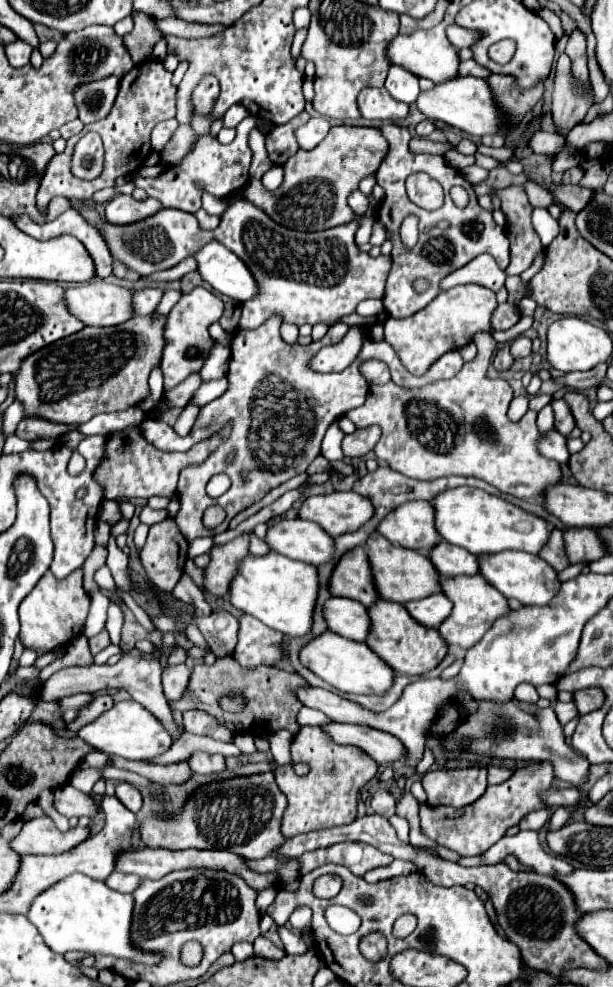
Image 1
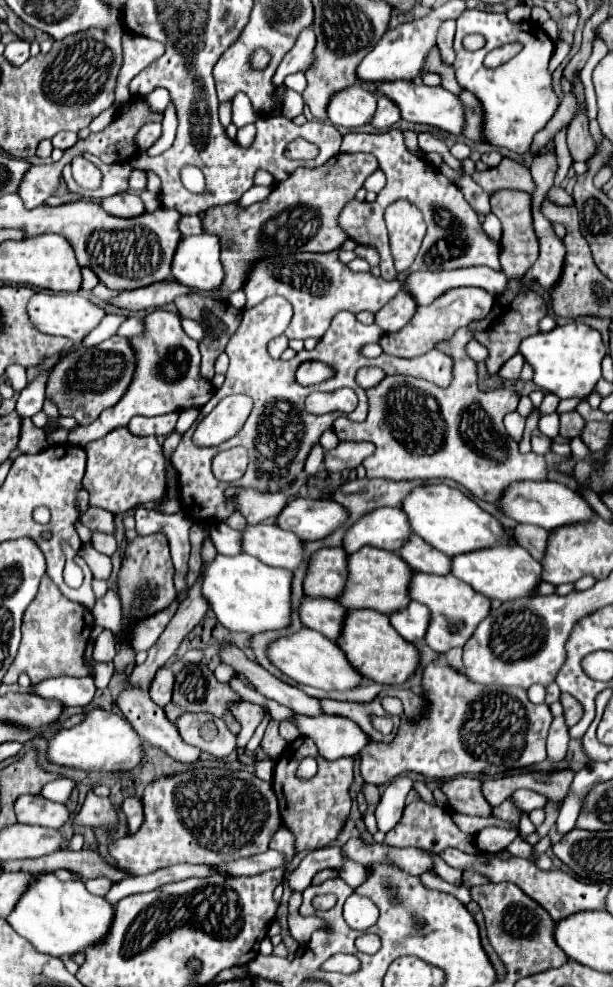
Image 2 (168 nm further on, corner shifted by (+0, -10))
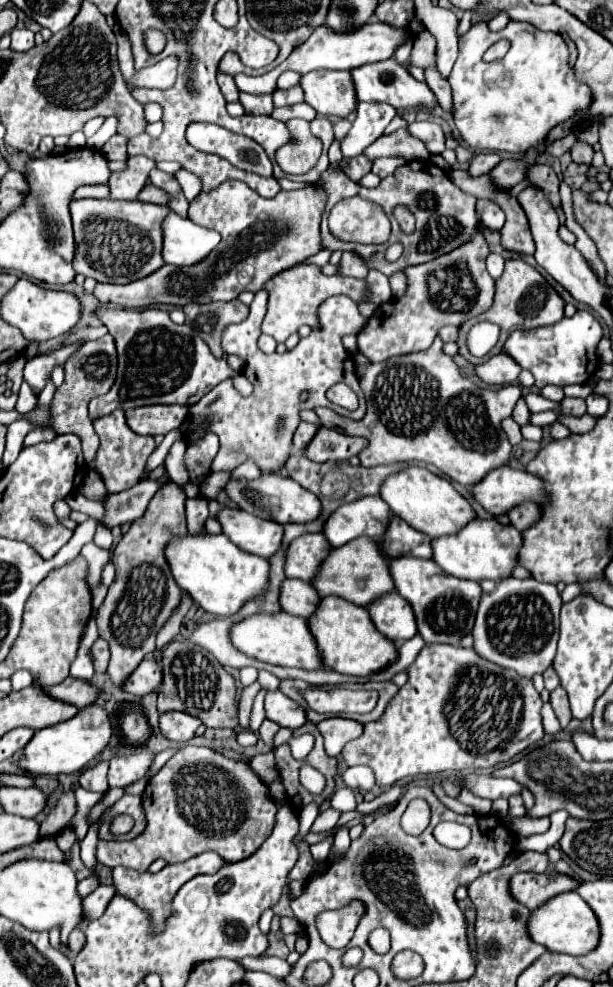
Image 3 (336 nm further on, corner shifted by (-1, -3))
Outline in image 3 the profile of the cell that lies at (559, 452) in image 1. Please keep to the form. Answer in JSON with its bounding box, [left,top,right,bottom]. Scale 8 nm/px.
[511,397,531,425]

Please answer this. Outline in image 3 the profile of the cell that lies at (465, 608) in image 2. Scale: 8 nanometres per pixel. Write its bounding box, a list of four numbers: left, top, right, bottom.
[389,557,483,645]

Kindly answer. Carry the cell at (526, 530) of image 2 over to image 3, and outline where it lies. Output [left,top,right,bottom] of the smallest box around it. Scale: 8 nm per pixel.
[509,503,539,533]

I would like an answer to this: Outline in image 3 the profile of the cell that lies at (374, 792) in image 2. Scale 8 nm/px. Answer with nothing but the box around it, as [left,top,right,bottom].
[343,765,375,793]

